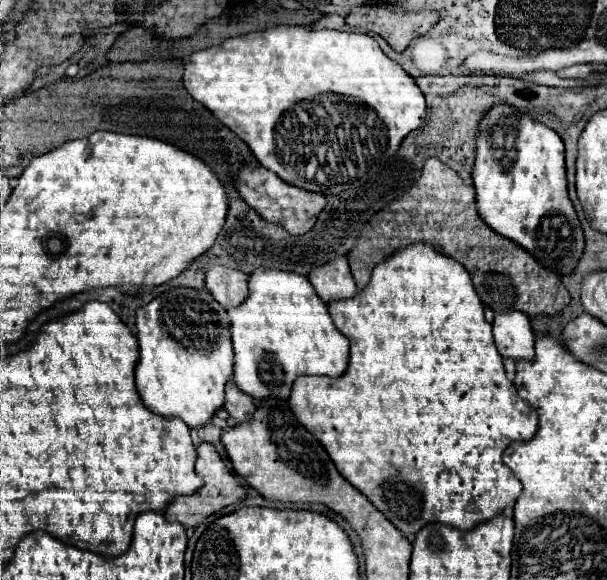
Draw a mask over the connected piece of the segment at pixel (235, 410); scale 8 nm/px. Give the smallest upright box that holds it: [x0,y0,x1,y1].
[224,382,256,424]

